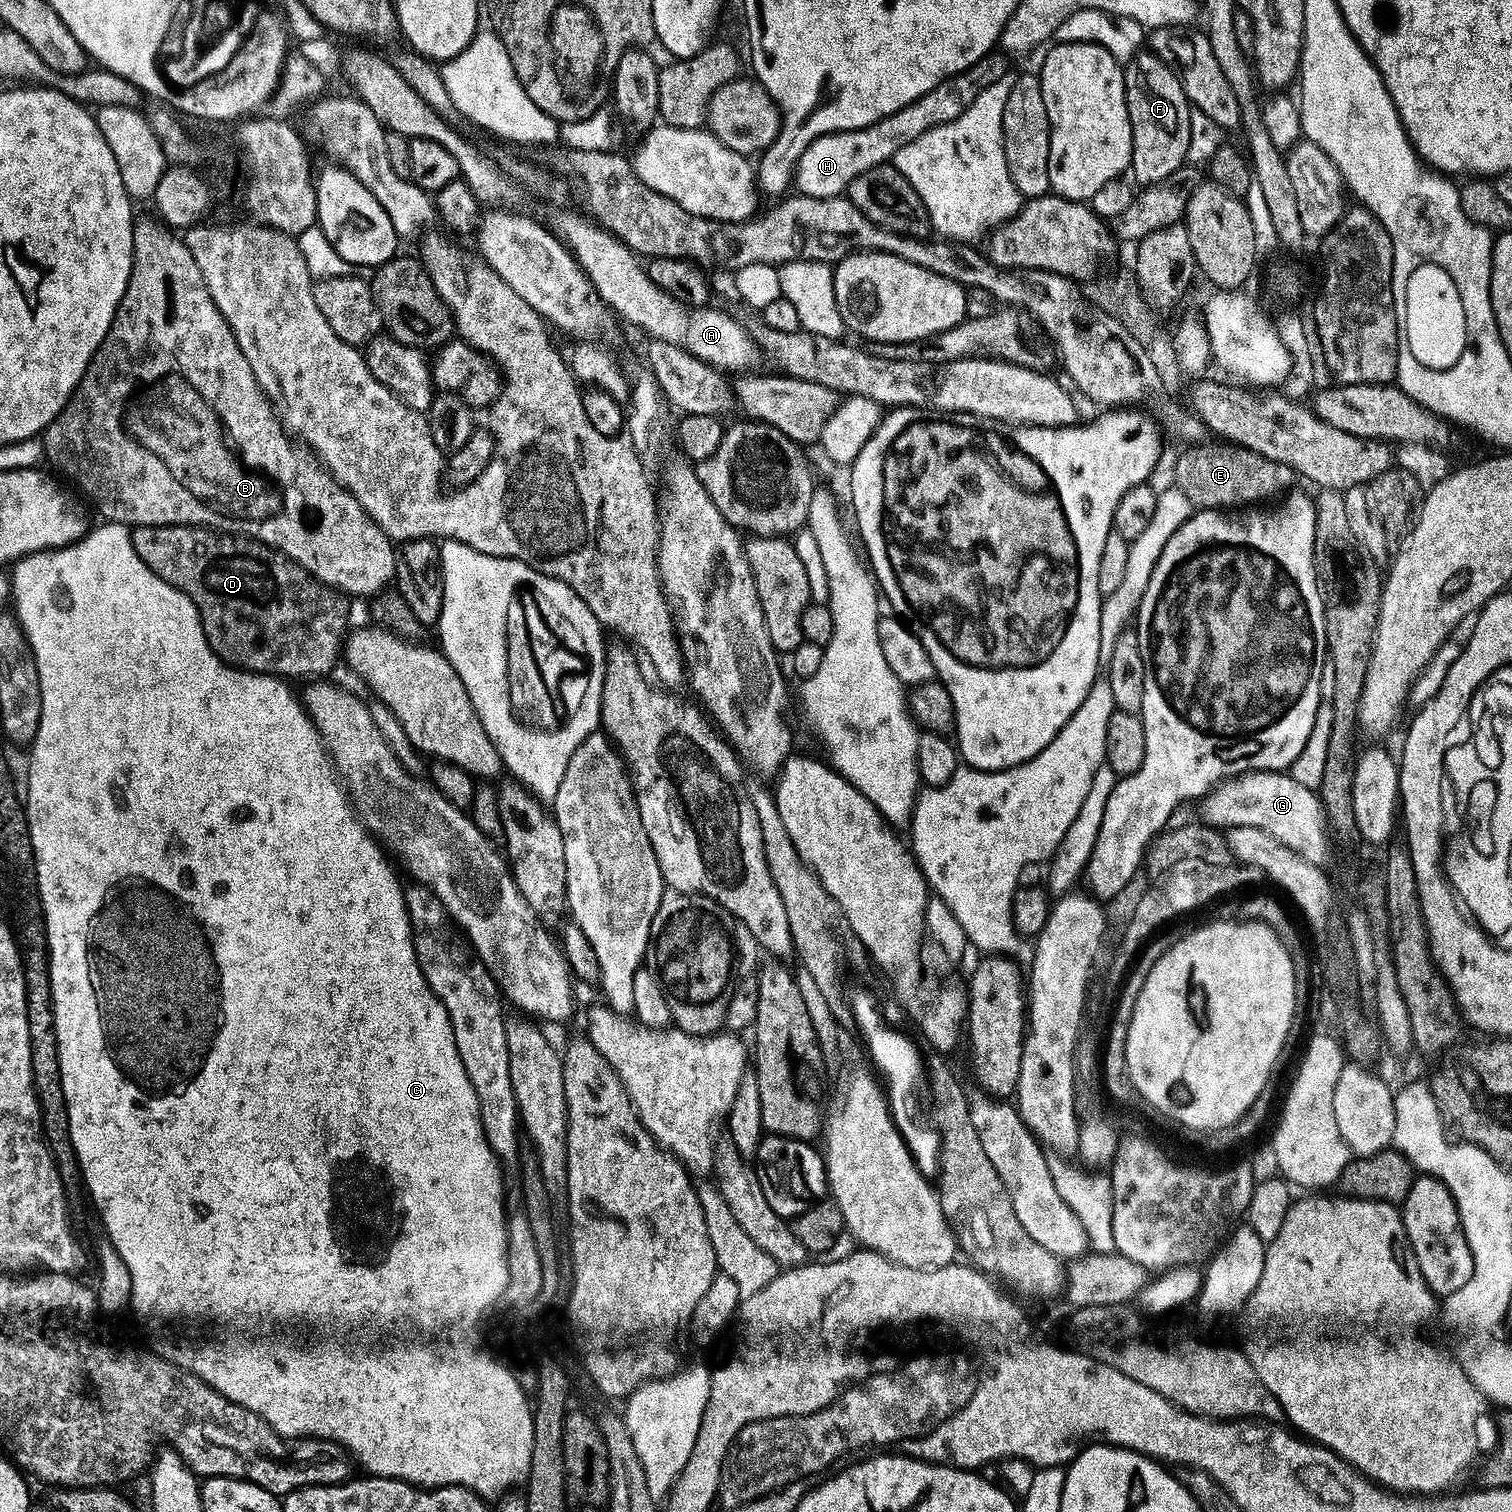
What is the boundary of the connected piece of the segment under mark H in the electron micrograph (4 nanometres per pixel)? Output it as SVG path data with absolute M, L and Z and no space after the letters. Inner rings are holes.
M989 54L978 62L966 66L958 74L938 82L934 90L922 94L922 98L914 98L910 106L902 106L894 114L882 118L865 128L855 128L849 132L831 132L829 136L820 136L809 144L801 154L794 169L794 184L803 195L814 198L830 198L841 195L848 183L862 174L862 170L870 170L879 164L889 163L902 146L914 142L926 130L952 122L962 114L979 96L979 92L998 81L1010 72L1009 59L1002 54Z

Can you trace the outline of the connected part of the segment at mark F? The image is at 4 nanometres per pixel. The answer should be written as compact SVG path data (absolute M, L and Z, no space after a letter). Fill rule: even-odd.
M1151 50L1137 51L1123 65L1123 70L1126 106L1132 127L1131 179L1140 186L1162 182L1162 178L1171 172L1185 167L1193 109L1175 69Z

